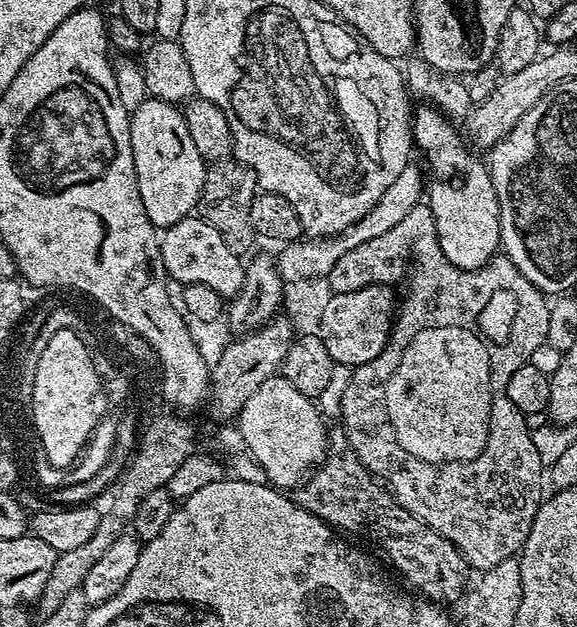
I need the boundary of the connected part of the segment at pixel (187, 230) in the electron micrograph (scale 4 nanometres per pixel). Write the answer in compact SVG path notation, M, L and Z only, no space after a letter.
M197 214L187 215L175 222L164 229L160 237L161 261L165 267L165 275L170 281L178 280L181 286L202 283L222 297L232 298L243 286L246 265L242 257L231 250L226 233L220 232L217 226Z

